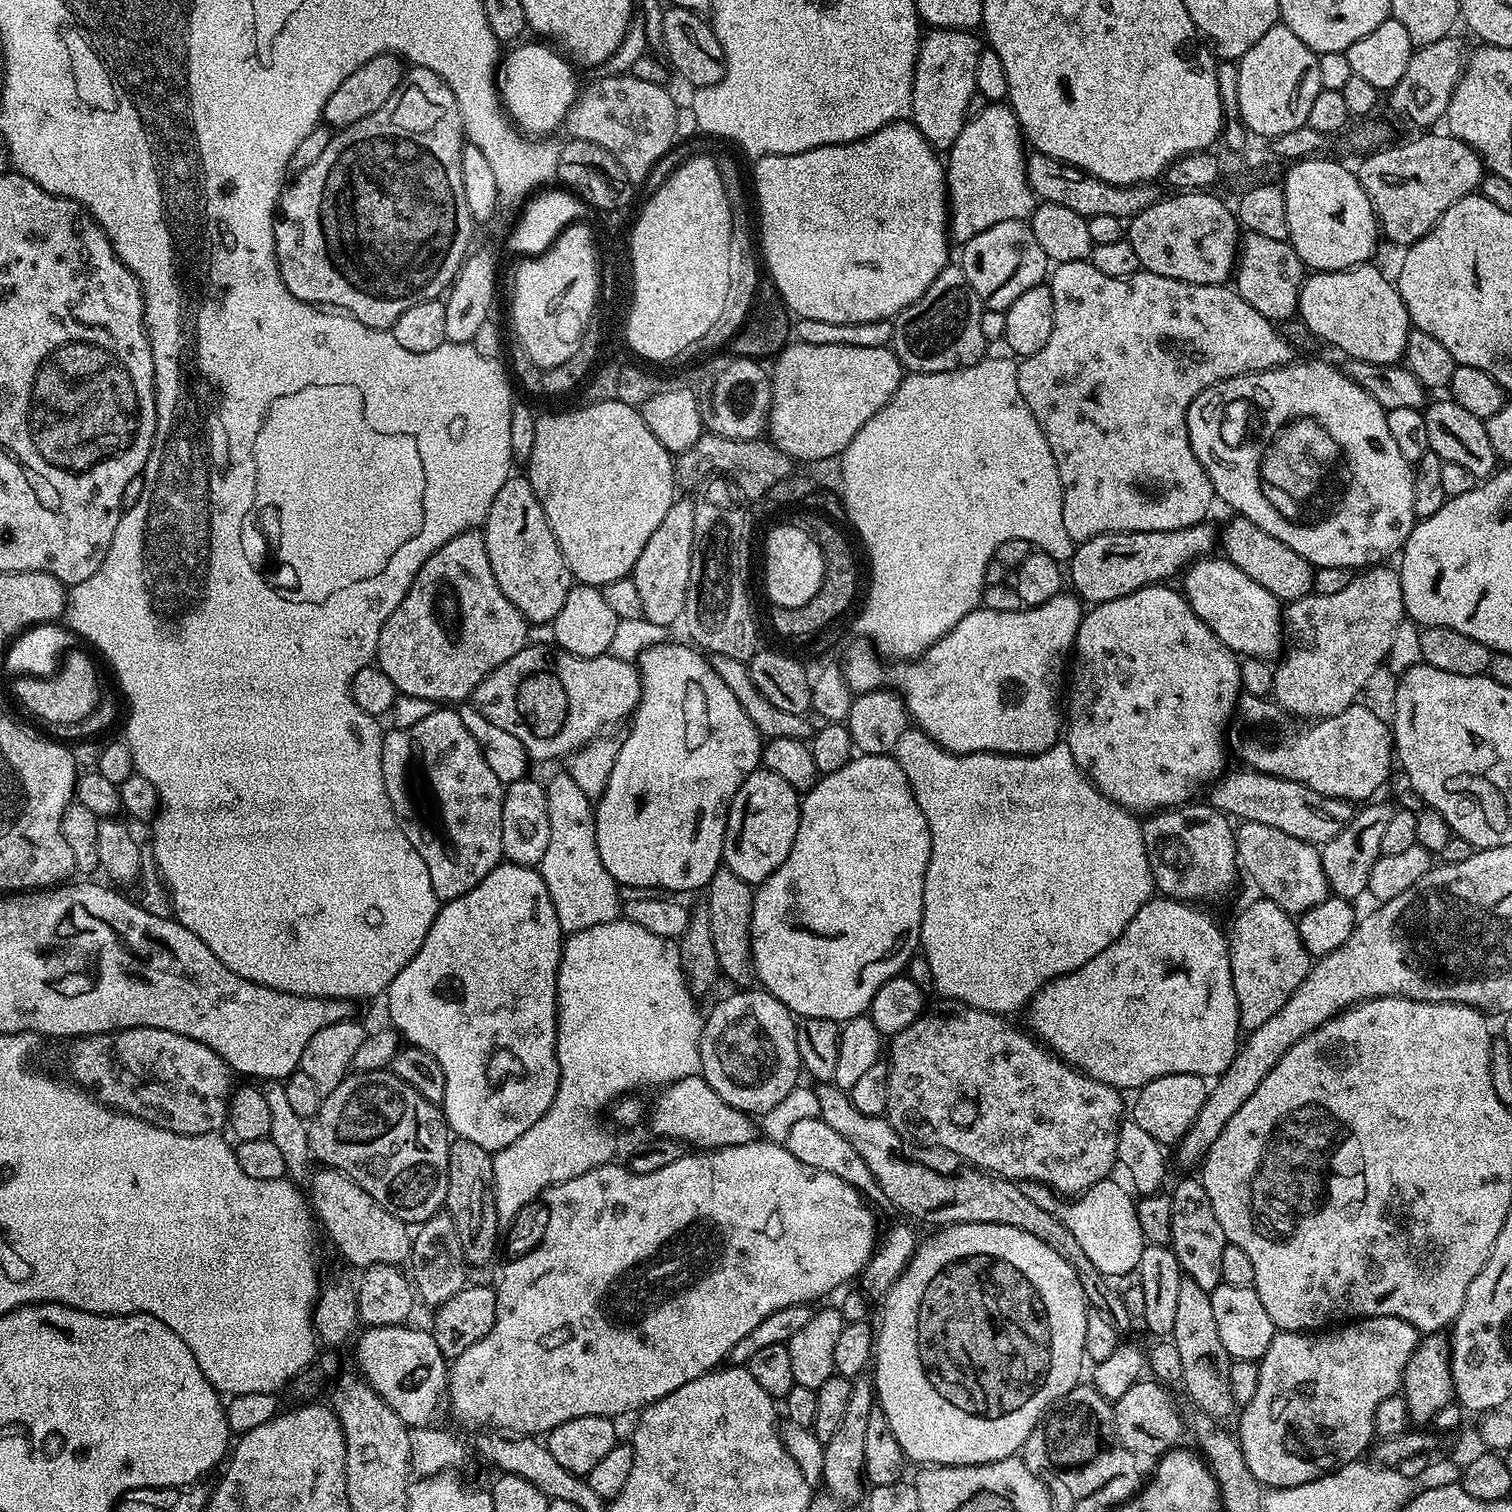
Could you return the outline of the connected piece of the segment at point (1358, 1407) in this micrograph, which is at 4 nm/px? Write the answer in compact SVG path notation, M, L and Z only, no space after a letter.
M1366 1316L1357 1319L1355 1322L1348 1322L1343 1325L1341 1332L1324 1330L1319 1334L1309 1334L1307 1332L1281 1332L1277 1331L1276 1337L1270 1342L1270 1350L1258 1361L1260 1373L1258 1374L1258 1390L1254 1392L1254 1398L1239 1409L1240 1432L1238 1431L1238 1441L1241 1452L1245 1456L1246 1466L1257 1479L1260 1485L1273 1488L1289 1488L1290 1486L1302 1486L1311 1480L1317 1480L1319 1476L1325 1476L1327 1472L1334 1472L1344 1464L1354 1464L1361 1459L1360 1456L1369 1451L1370 1445L1376 1436L1374 1426L1374 1414L1378 1410L1378 1402L1382 1402L1397 1395L1401 1391L1404 1382L1404 1371L1414 1354L1416 1345L1420 1343L1421 1333L1416 1331L1410 1322L1402 1318L1393 1316Z

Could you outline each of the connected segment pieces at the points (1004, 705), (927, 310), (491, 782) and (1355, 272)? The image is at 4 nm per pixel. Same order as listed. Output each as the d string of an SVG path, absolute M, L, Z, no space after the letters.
M1072 594L1055 596L1033 608L1017 609L1011 612L1008 608L978 607L958 621L938 643L931 644L923 656L891 665L891 687L903 697L911 723L955 756L971 752L1033 756L1050 750L1061 739L1066 665L1085 609Z
M959 266L943 268L938 278L930 282L930 290L895 317L890 347L909 373L949 372L974 366L986 356L986 341L982 334L984 310L964 269Z
M440 706L432 711L436 712L426 713L421 720L414 721L409 728L392 728L384 732L382 778L386 782L386 794L390 798L390 806L394 810L396 821L400 823L402 834L406 834L406 838L410 838L410 846L414 846L414 850L418 850L422 862L426 862L426 870L430 870L430 886L434 886L434 894L443 902L453 900L470 890L474 890L474 886L478 886L478 882L482 882L482 878L486 878L486 874L490 874L490 870L494 870L496 865L504 860L504 851L502 850L502 802L504 801L506 786L500 781L498 774L494 774L494 770L490 770L490 766L486 766L486 758L482 754L478 742L474 742L474 734L470 734L470 730L466 730L466 726L462 726L459 711L448 706Z
M1369 262L1359 264L1353 268L1344 268L1341 272L1317 272L1313 271L1311 275L1305 279L1304 285L1300 288L1300 306L1298 309L1299 319L1306 322L1306 326L1310 326L1310 330L1322 341L1325 345L1333 344L1340 352L1345 352L1345 357L1354 360L1365 360L1366 362L1374 362L1375 364L1395 364L1401 359L1406 350L1406 338L1410 331L1410 321L1408 319L1408 311L1402 302L1400 292L1397 290L1395 283L1391 279L1387 280L1378 269L1375 268L1375 263Z

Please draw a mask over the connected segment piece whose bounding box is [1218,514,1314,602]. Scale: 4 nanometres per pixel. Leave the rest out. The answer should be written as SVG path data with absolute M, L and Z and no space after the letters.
M1236 514L1231 518L1233 520L1225 526L1224 532L1222 528L1218 536L1219 547L1221 549L1224 547L1223 559L1238 566L1238 570L1242 570L1242 574L1254 578L1254 582L1258 582L1258 586L1270 590L1270 594L1274 594L1274 598L1278 598L1282 602L1291 602L1312 592L1314 566L1309 560L1302 558L1302 554L1298 554L1298 550L1290 550L1290 546L1286 546L1286 542L1278 542L1278 538L1274 538L1270 534L1266 534L1266 530L1254 526L1254 522L1250 522L1246 517Z

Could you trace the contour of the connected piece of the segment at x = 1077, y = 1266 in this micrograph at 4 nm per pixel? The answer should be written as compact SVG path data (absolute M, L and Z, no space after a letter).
M820 1082L815 1085L816 1097L820 1103L819 1117L838 1130L850 1145L862 1154L862 1162L870 1166L870 1174L882 1186L882 1194L886 1194L888 1204L898 1211L905 1212L913 1221L925 1220L932 1226L950 1224L969 1224L970 1222L990 1222L1018 1226L1018 1230L1026 1230L1026 1234L1034 1234L1034 1238L1042 1238L1050 1250L1062 1254L1066 1262L1078 1274L1080 1284L1084 1287L1084 1298L1095 1311L1102 1313L1106 1320L1115 1324L1120 1331L1127 1331L1130 1314L1119 1294L1112 1290L1110 1280L1099 1272L1097 1267L1087 1258L1074 1235L1062 1221L1047 1207L1035 1204L1021 1185L1014 1180L994 1176L991 1172L981 1172L971 1166L961 1167L961 1172L952 1172L947 1176L936 1168L927 1168L916 1160L904 1157L905 1141L894 1130L894 1126L883 1115L867 1116L852 1105L851 1095L845 1089L836 1087L831 1082Z

